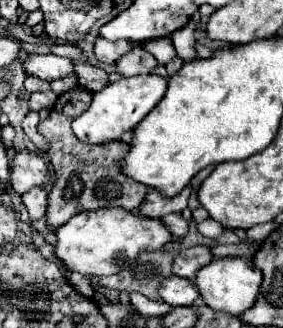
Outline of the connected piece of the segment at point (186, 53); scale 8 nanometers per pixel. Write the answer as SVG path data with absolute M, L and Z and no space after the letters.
M189 22L183 30L177 30L177 32L173 34L173 44L175 44L175 48L177 48L177 56L183 58L185 62L189 62L191 58L197 58L197 54L195 54L195 50L193 50L193 46L195 46L193 28L195 28L195 24Z

